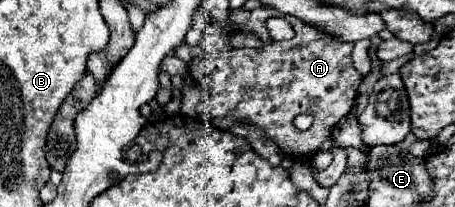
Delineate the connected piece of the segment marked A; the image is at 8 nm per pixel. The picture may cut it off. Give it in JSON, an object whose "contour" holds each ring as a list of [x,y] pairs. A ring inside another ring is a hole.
{"contour":[[[289,16],[285,18],[295,30],[295,38],[285,40],[285,42],[265,40],[263,50],[233,50],[233,46],[229,46],[229,38],[225,38],[221,30],[217,30],[215,26],[207,26],[199,44],[203,50],[203,58],[191,62],[191,74],[209,92],[207,106],[209,106],[211,118],[235,116],[251,126],[259,126],[267,132],[271,140],[279,144],[285,156],[297,158],[297,156],[315,154],[319,146],[331,136],[333,126],[353,110],[357,88],[363,78],[353,66],[351,42],[341,42],[339,38],[333,38],[313,26],[305,26],[303,22],[297,22],[297,18],[289,18]],[[303,112],[309,112],[315,116],[313,126],[305,132],[293,126],[293,118]]]}

